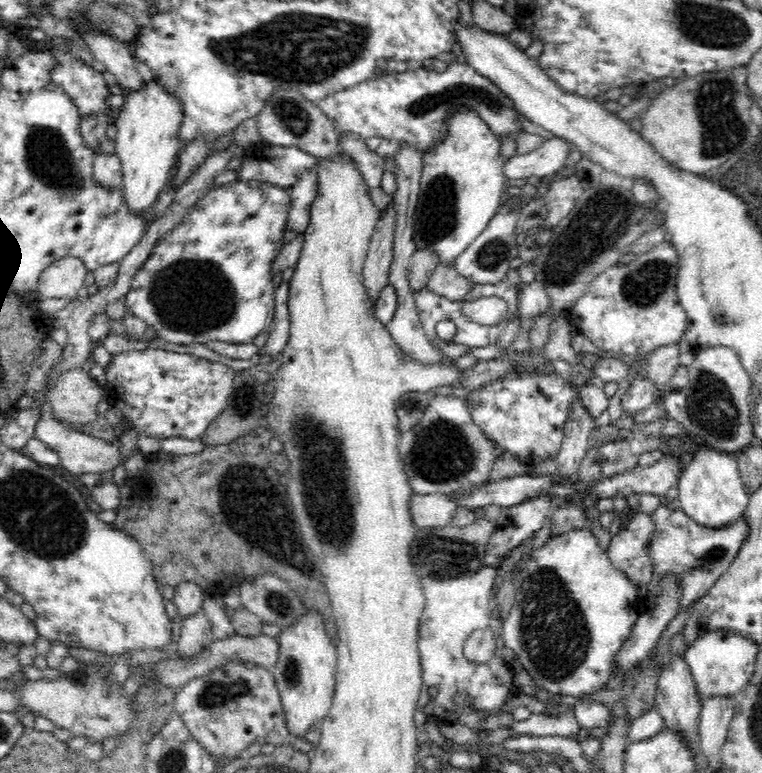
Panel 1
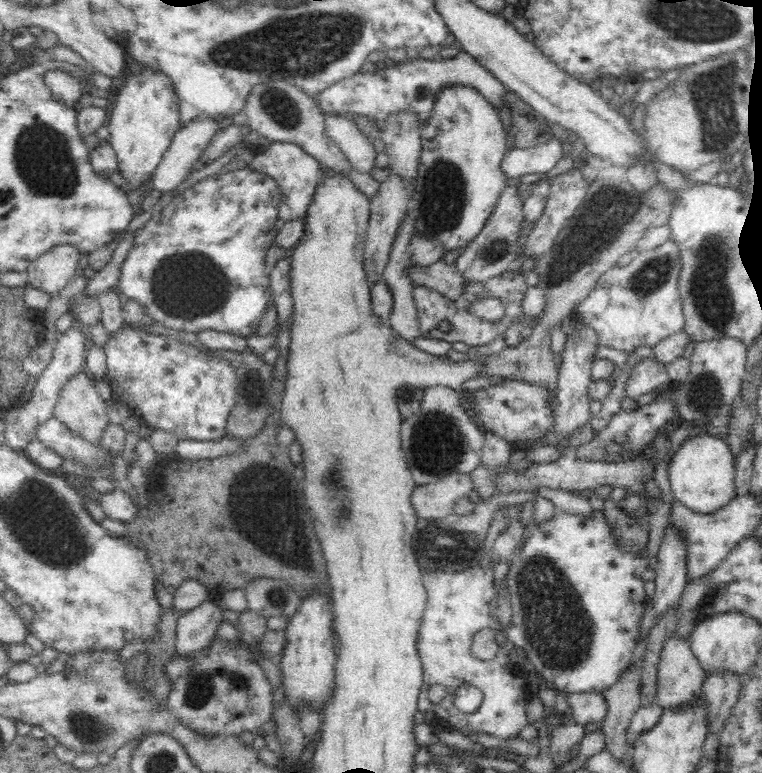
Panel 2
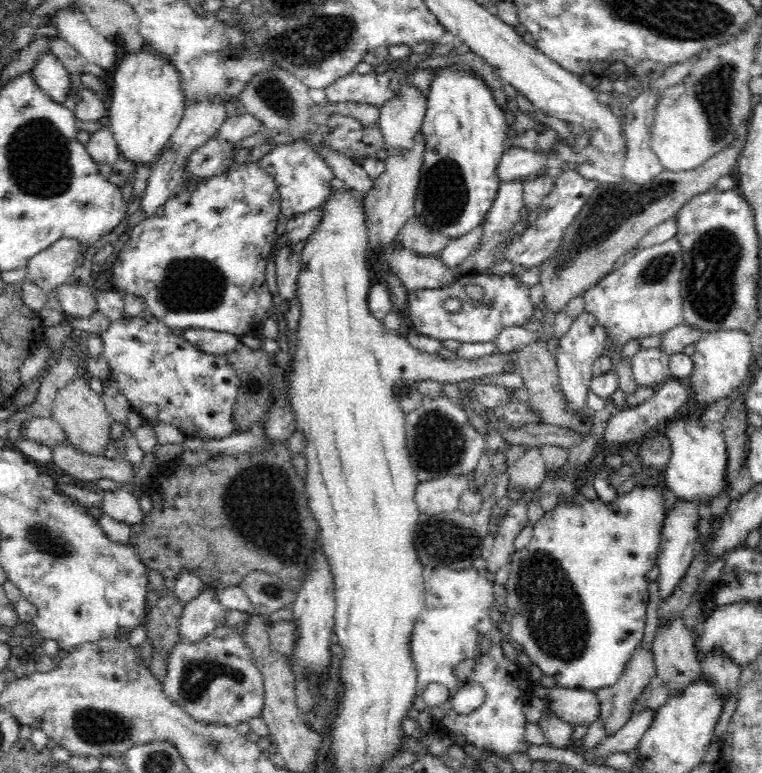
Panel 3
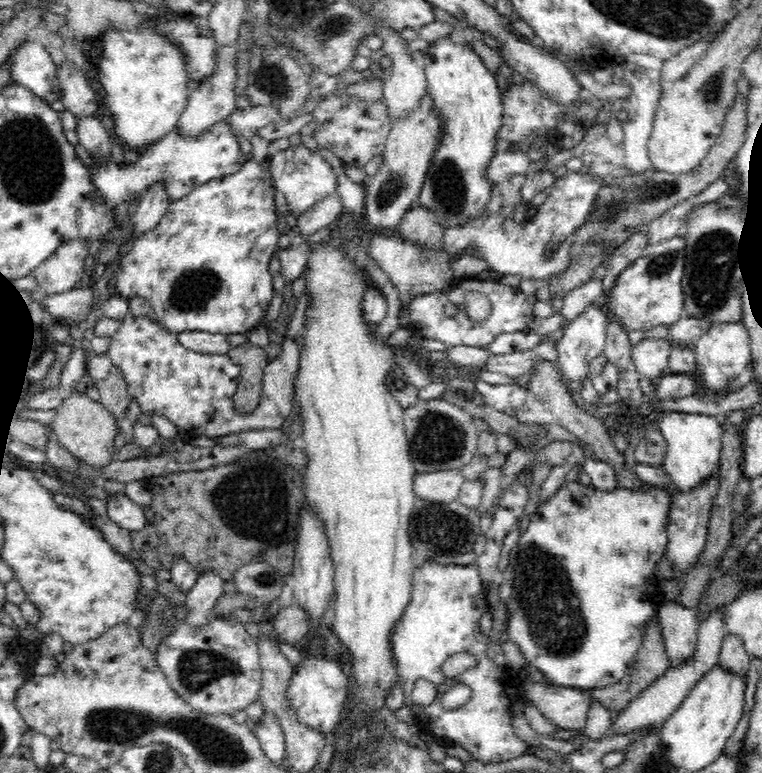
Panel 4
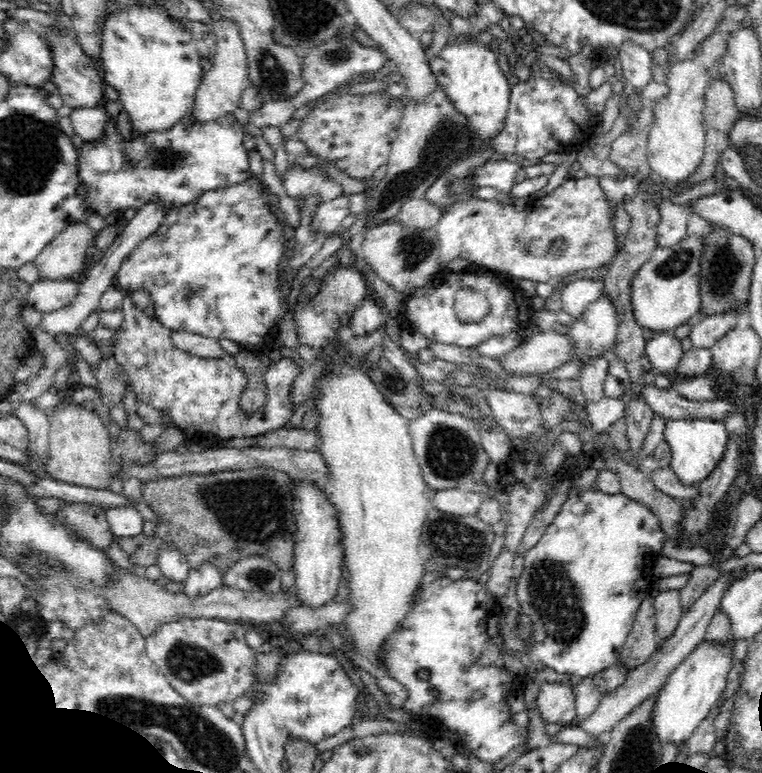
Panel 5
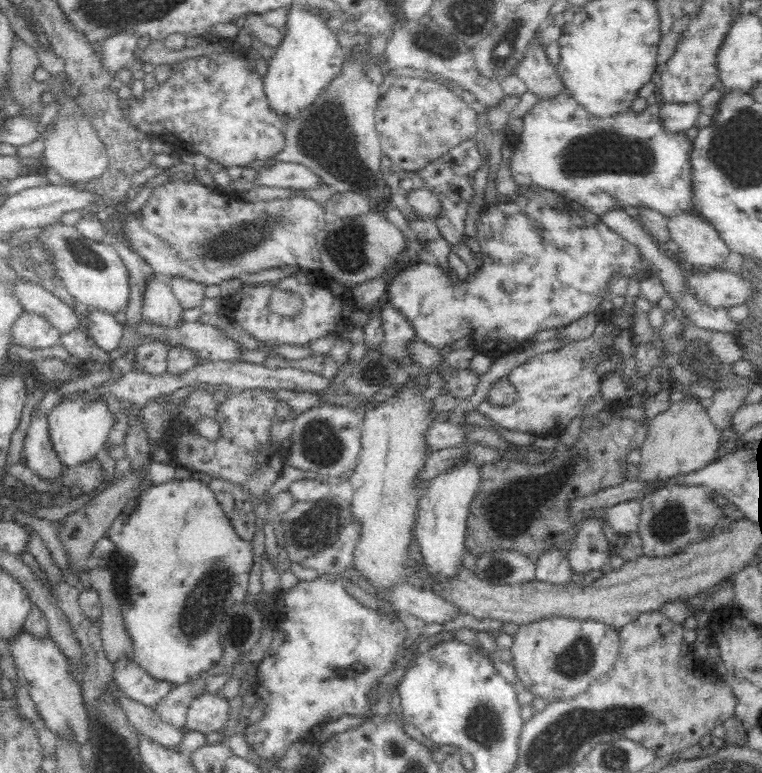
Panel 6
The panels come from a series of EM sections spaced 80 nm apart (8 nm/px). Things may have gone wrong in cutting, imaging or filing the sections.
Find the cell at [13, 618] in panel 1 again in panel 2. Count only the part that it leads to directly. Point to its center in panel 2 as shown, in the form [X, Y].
[8, 629]

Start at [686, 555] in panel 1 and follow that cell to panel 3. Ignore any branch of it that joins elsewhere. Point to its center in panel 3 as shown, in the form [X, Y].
[716, 537]

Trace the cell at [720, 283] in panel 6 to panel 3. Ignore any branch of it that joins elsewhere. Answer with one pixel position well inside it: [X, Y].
[80, 302]

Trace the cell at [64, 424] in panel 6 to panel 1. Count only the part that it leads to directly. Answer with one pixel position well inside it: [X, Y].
[710, 493]

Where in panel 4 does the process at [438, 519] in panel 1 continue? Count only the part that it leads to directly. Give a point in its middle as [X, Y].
[443, 487]

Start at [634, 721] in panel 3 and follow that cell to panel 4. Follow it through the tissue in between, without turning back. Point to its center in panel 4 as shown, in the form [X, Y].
[585, 761]

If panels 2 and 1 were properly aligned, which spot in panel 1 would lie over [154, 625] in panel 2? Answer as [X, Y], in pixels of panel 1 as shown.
[154, 621]

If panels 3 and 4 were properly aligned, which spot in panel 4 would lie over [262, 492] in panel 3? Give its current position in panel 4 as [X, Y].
[257, 488]

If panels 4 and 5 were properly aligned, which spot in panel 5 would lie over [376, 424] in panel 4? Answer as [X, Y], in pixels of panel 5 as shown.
[384, 436]

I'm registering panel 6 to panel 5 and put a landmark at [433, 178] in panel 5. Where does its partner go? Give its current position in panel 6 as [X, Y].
[334, 177]

